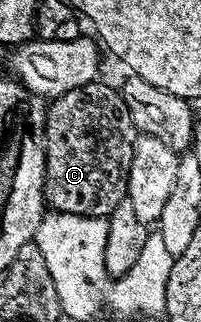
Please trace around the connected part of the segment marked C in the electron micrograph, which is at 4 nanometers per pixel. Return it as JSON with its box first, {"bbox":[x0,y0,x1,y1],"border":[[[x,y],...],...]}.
{"bbox":[42,79,136,218],"border":[[[102,79],[89,81],[84,87],[76,87],[72,91],[68,91],[64,95],[53,98],[49,102],[46,111],[46,178],[44,179],[44,187],[42,195],[45,204],[56,213],[71,213],[72,215],[80,215],[81,217],[104,217],[109,218],[112,210],[127,200],[126,188],[128,187],[128,171],[132,167],[132,151],[134,150],[134,139],[136,130],[132,123],[132,115],[128,111],[128,107],[124,103],[121,92],[117,88],[114,89],[110,85],[105,85]]]}

